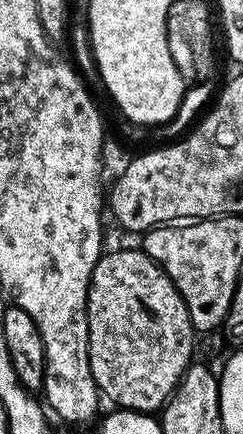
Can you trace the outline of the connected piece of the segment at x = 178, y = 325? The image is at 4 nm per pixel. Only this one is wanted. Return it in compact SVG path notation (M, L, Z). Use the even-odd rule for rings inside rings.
M136 248L136 250L112 250L109 254L108 251L101 253L99 260L94 264L92 283L88 285L88 355L90 356L90 372L96 381L96 389L107 401L109 398L110 401L116 402L112 404L117 407L141 412L156 412L167 406L169 398L176 390L176 385L188 371L188 367L193 365L192 345L196 342L195 337L197 338L197 335L192 328L190 312L186 308L178 288L174 288L170 276L166 276L164 269L149 254L144 253L143 249L140 248Z

